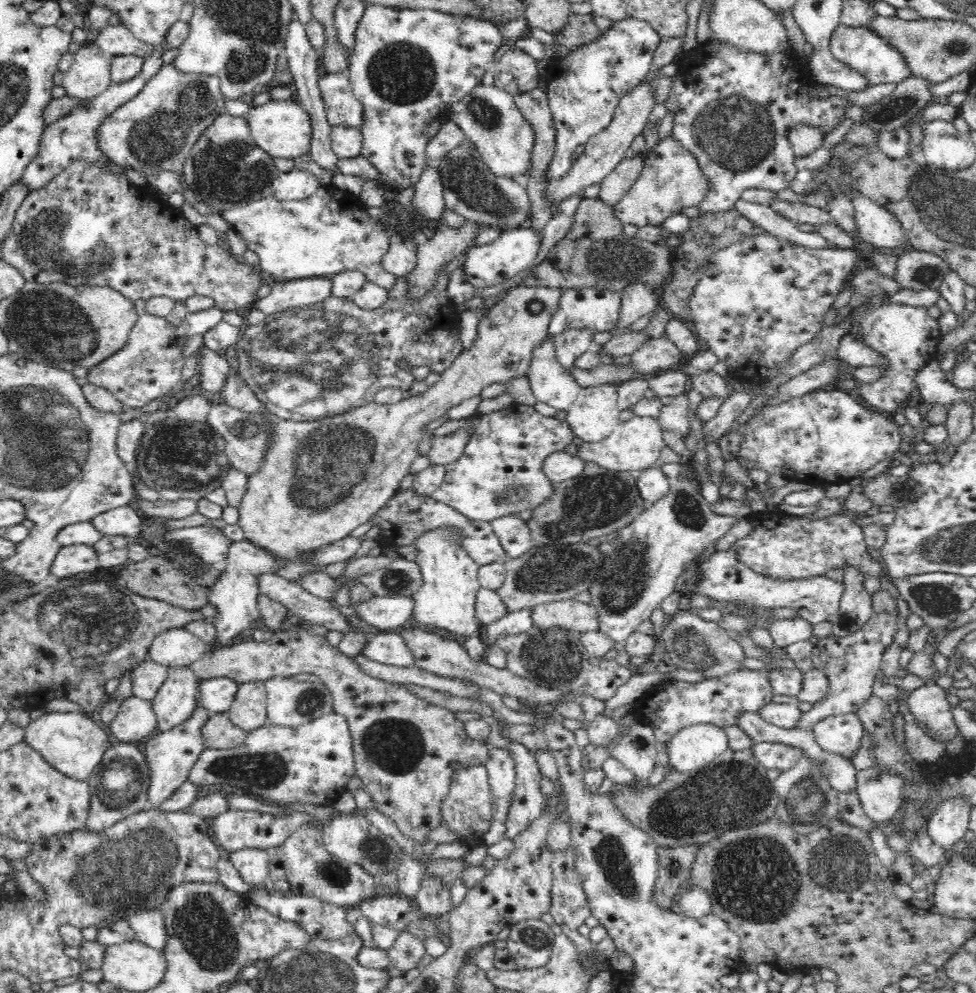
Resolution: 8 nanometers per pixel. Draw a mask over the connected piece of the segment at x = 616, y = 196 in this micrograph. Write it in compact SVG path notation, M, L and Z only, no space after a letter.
M643 155L620 161L601 182L599 199L608 206L615 207L622 197L632 188L643 167Z

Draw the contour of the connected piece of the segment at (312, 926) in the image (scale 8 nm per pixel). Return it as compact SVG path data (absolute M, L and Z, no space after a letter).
M259 886L252 888L247 897L252 904L267 910L270 914L286 922L295 922L310 935L311 939L337 940L355 932L355 925L351 925L346 919L345 907L324 902L315 896L286 896L281 892L269 891L264 886Z

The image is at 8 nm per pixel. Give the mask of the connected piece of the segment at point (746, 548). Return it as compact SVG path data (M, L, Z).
M780 511L750 514L747 520L752 524L750 534L735 543L730 550L740 555L744 564L774 580L792 580L824 575L832 568L858 567L864 576L881 580L882 568L886 566L869 554L864 530L857 525L858 517L834 514L821 520L809 521Z

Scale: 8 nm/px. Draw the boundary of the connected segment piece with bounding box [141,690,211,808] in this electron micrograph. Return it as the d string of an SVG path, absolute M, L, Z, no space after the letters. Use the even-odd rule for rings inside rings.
M196 690L196 703L198 703L198 706L196 706L192 718L188 718L184 724L168 730L168 732L157 731L142 743L141 747L146 754L146 759L148 759L148 765L150 765L147 802L152 808L160 806L162 802L166 802L184 782L188 781L190 770L194 768L194 764L196 764L196 761L205 750L202 727L211 713L199 702L198 690Z

